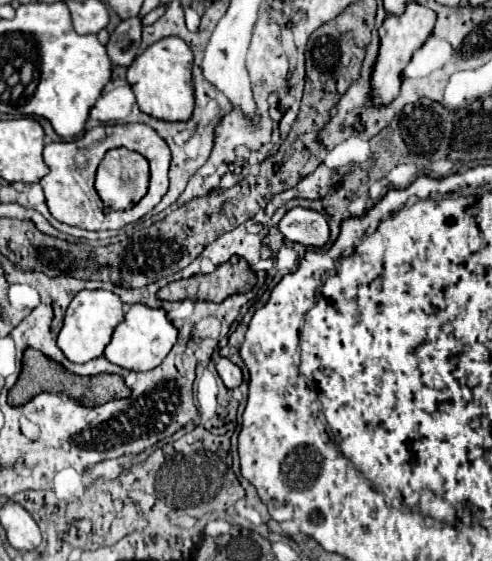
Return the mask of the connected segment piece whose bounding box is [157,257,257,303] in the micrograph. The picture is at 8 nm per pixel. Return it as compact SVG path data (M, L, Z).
M233 257L209 275L201 273L201 275L165 285L157 293L157 297L161 301L165 301L165 299L167 301L203 299L203 301L221 303L229 295L251 291L255 287L255 283L257 283L257 277L251 271L251 267L247 265L247 261L243 257Z

